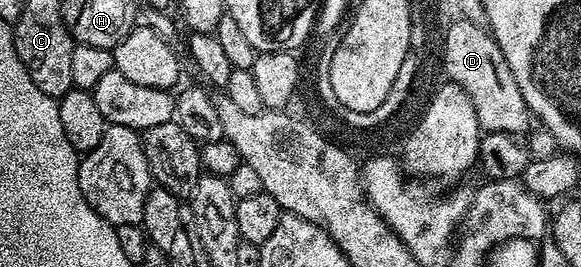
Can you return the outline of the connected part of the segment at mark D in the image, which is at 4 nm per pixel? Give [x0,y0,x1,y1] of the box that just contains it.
[445,19,532,134]

